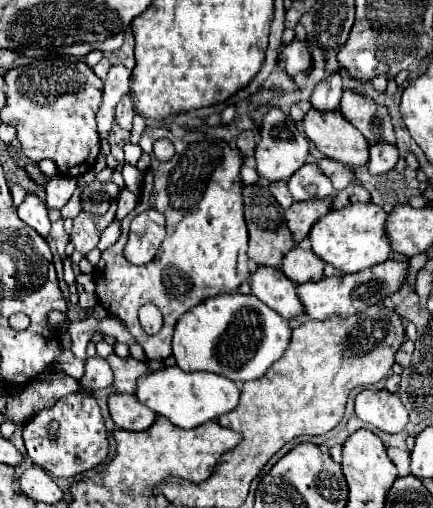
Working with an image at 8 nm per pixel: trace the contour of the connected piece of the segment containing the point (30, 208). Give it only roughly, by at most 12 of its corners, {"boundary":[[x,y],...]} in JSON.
{"boundary":[[35,193],[17,207],[19,219],[49,235],[47,207]]}

